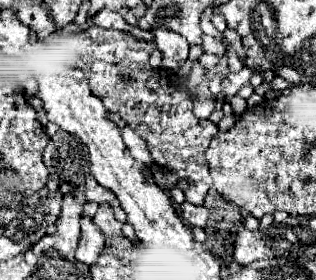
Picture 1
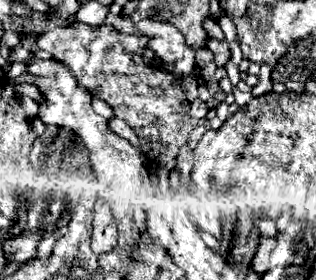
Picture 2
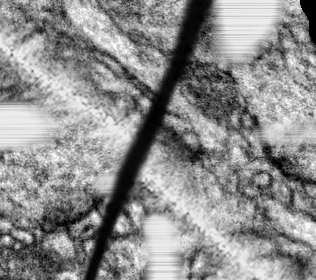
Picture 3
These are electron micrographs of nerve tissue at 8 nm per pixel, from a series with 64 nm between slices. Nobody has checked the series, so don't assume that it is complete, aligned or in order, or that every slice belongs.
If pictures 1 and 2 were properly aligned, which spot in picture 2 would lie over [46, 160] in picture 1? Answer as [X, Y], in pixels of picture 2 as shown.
[33, 164]

